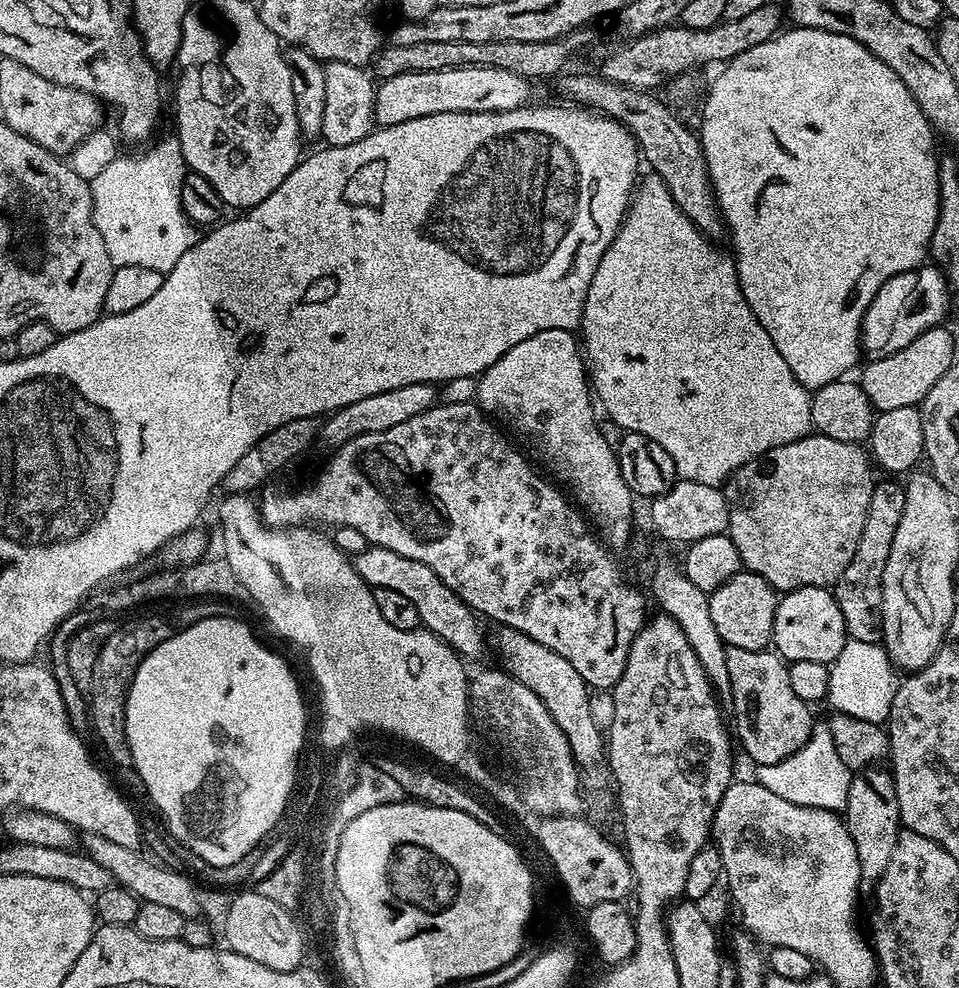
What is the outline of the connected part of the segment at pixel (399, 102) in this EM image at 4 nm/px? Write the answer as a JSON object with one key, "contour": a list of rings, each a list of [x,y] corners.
{"contour":[[[490,66],[398,74],[376,84],[375,123],[385,128],[398,126],[398,122],[410,122],[410,118],[426,118],[426,114],[518,110],[529,107],[532,88],[526,78],[510,74],[510,70],[494,70]]]}

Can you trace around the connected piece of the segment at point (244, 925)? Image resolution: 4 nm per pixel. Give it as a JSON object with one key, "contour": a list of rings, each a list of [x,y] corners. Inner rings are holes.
{"contour":[[[254,890],[233,898],[224,916],[224,936],[233,952],[246,954],[246,958],[254,958],[254,962],[262,962],[270,970],[294,970],[305,963],[303,936],[292,916],[278,902],[270,902],[270,898],[262,898]]]}

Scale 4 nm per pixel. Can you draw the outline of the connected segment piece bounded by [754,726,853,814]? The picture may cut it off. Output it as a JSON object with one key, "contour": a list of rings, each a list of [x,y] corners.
{"contour":[[[826,726],[813,727],[810,738],[802,746],[802,750],[790,754],[790,758],[782,758],[782,762],[773,764],[761,764],[755,771],[755,783],[766,786],[770,794],[778,794],[778,798],[786,798],[786,802],[794,802],[794,806],[810,806],[837,814],[844,811],[853,778],[846,762],[838,758],[834,738]]]}

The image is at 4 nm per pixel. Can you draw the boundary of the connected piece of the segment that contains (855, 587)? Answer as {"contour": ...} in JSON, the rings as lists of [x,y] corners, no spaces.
{"contour":[[[884,479],[888,480],[882,481],[881,484],[879,481],[872,485],[872,493],[870,494],[870,510],[866,510],[866,526],[862,526],[862,538],[858,538],[858,550],[854,550],[854,558],[850,558],[850,566],[846,566],[846,570],[842,570],[842,574],[837,578],[834,585],[834,595],[838,602],[838,610],[842,610],[842,622],[848,631],[848,639],[857,640],[858,642],[870,642],[871,644],[880,644],[882,640],[880,634],[880,607],[882,606],[882,590],[880,587],[882,586],[882,570],[886,566],[886,558],[890,554],[890,542],[894,542],[894,530],[898,530],[898,522],[902,518],[902,506],[904,505],[903,487],[901,487],[899,483],[896,485],[895,482],[892,481],[895,479]]]}

